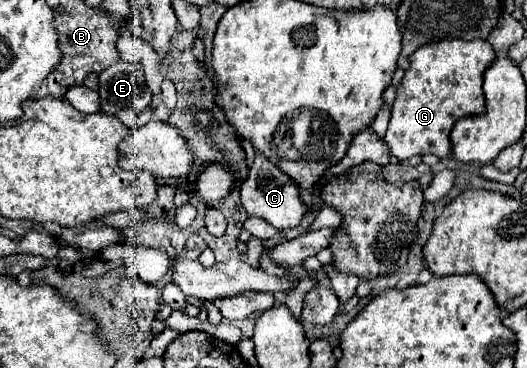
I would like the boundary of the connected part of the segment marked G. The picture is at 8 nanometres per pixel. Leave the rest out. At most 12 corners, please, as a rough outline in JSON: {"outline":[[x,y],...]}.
{"outline":[[488,40],[420,46],[396,90],[398,160],[450,156],[450,130],[484,114]]}

